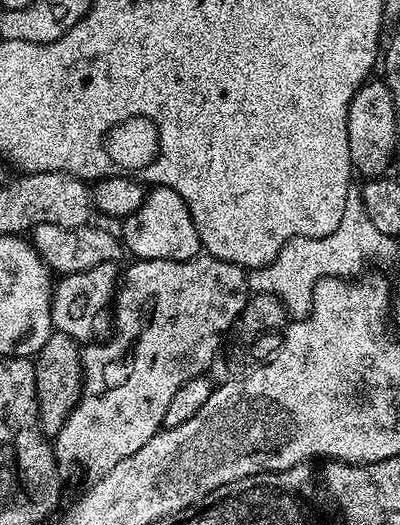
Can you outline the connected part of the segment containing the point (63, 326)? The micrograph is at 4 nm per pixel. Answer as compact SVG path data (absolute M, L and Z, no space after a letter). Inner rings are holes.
M104 261L91 271L66 273L54 284L51 319L56 332L71 335L79 343L100 343L115 329L115 317L111 310L115 305L119 284L119 265L116 261Z

